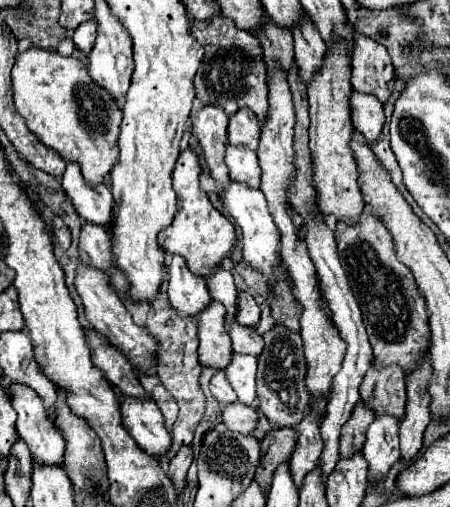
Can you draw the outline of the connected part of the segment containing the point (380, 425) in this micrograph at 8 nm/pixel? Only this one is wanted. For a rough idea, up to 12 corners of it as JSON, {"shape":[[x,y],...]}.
{"shape":[[376,415],[366,429],[370,483],[400,459],[394,415]]}

